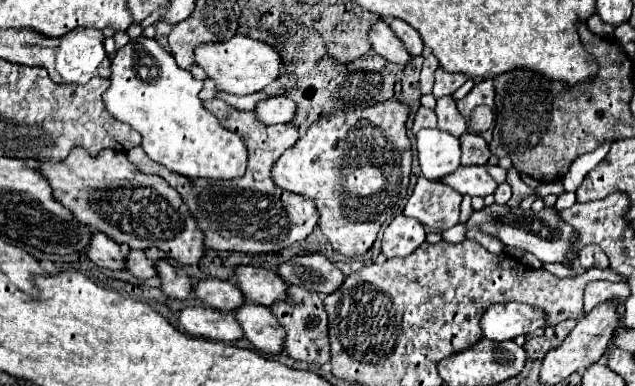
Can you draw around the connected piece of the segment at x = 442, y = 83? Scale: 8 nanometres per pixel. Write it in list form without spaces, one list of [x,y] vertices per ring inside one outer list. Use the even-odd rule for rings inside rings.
[[[438,68],[434,76],[436,76],[436,84],[434,84],[432,94],[436,98],[446,96],[446,94],[454,94],[466,82],[466,76],[462,72],[446,72],[442,68]]]

